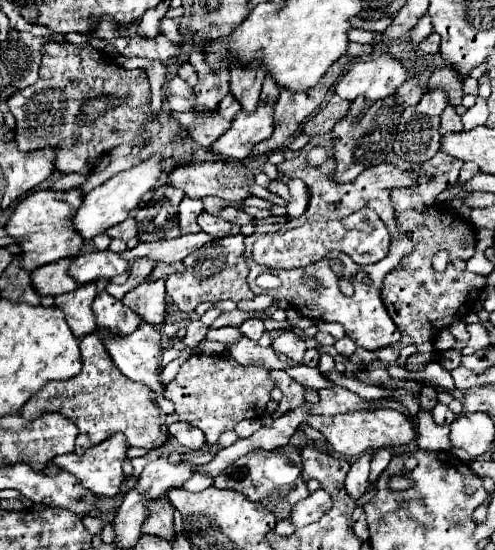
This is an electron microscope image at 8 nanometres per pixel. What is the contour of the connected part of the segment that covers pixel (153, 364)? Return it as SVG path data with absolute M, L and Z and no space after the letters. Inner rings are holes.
M165 323L161 329L150 328L150 324L140 324L136 332L132 332L130 336L124 336L124 338L112 338L112 336L106 336L104 338L104 344L106 344L106 350L110 352L114 364L118 366L118 370L130 378L130 380L136 380L136 382L144 382L146 386L150 386L156 394L164 394L164 384L160 382L160 368L162 368L162 348L160 348L160 338L167 336L169 338L175 338L178 327L176 325Z

